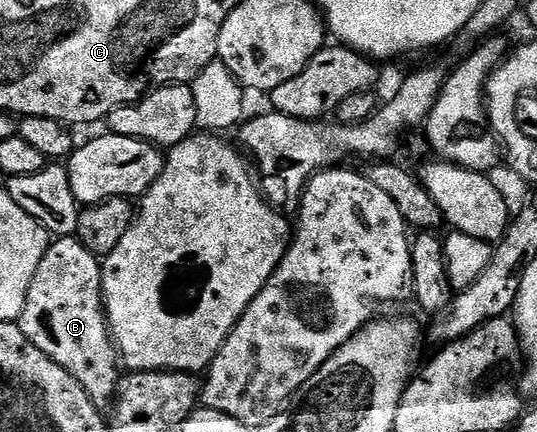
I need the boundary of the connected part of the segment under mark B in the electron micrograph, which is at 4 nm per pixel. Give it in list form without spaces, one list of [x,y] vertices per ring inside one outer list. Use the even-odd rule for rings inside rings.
[[[74,236],[55,239],[40,258],[32,286],[28,290],[20,327],[28,342],[48,354],[52,362],[68,370],[68,374],[72,374],[72,378],[80,382],[80,386],[95,404],[102,406],[105,405],[105,400],[106,403],[113,401],[120,379],[120,357],[114,338],[110,335],[110,326],[106,323],[106,306],[102,302],[102,265],[99,257],[93,256]]]

